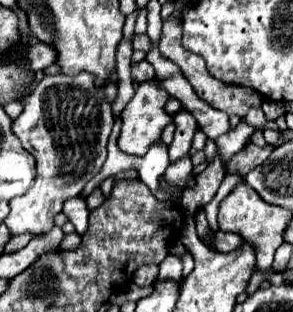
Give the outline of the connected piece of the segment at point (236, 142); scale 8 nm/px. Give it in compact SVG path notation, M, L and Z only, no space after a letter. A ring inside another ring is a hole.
M241 119L235 129L231 129L229 133L225 133L221 139L215 141L215 143L219 145L219 153L221 153L221 157L223 157L223 165L225 165L225 161L231 157L231 153L239 151L239 149L247 143L247 139L249 139L249 135L251 135L253 131L255 131L255 129Z

